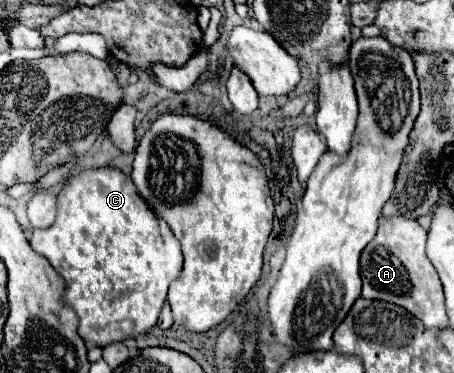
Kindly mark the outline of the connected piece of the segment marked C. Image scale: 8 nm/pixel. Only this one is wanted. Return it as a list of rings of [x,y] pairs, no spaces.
[[[94,168],[76,174],[68,180],[64,190],[58,194],[56,222],[46,230],[34,230],[30,238],[32,248],[46,256],[52,268],[64,278],[66,292],[62,304],[72,308],[78,318],[78,334],[86,346],[108,346],[126,338],[136,338],[148,332],[166,302],[168,286],[182,272],[182,246],[162,218],[148,208],[138,196],[134,182],[116,168]]]

